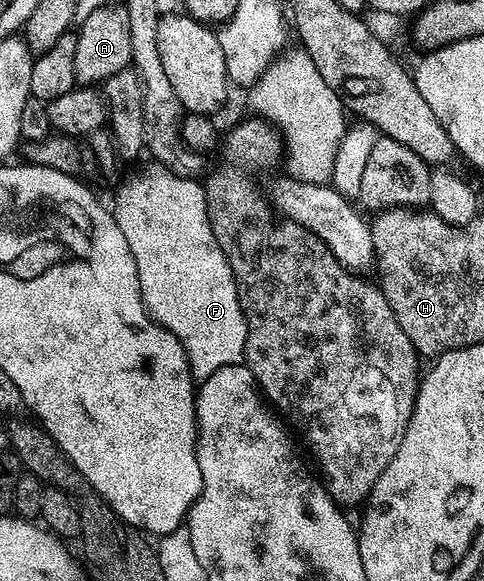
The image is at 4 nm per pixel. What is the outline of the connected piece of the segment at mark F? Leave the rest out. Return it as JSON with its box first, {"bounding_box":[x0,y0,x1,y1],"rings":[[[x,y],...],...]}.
{"bounding_box":[110,163,248,383],"rings":[[[152,163],[149,169],[126,178],[124,182],[121,180],[115,186],[116,194],[110,200],[110,208],[122,235],[126,235],[126,243],[130,243],[130,255],[134,255],[134,267],[138,267],[138,283],[148,314],[182,343],[193,382],[199,383],[222,367],[243,362],[248,328],[230,263],[226,255],[222,255],[214,231],[210,231],[204,186],[199,180],[191,181],[180,175],[167,165]]]}

